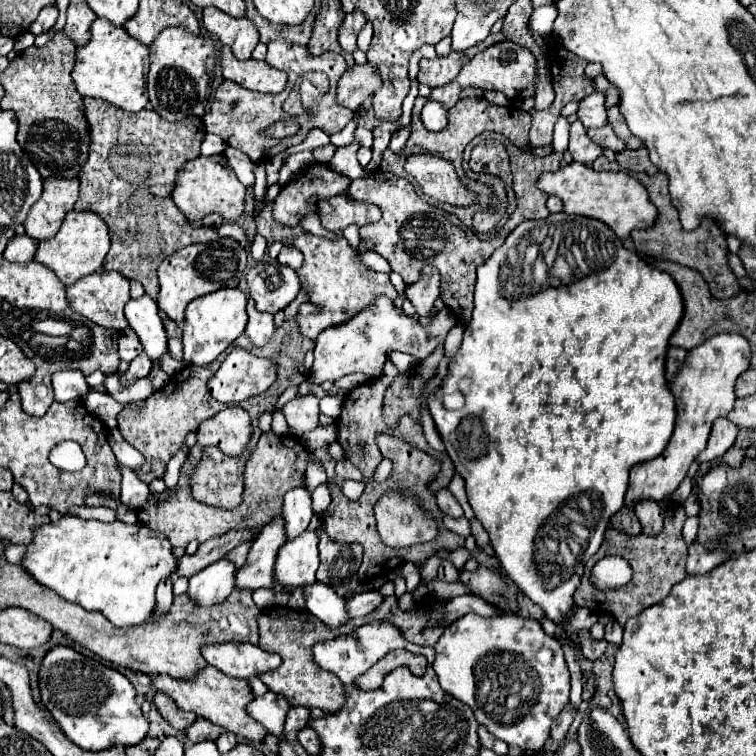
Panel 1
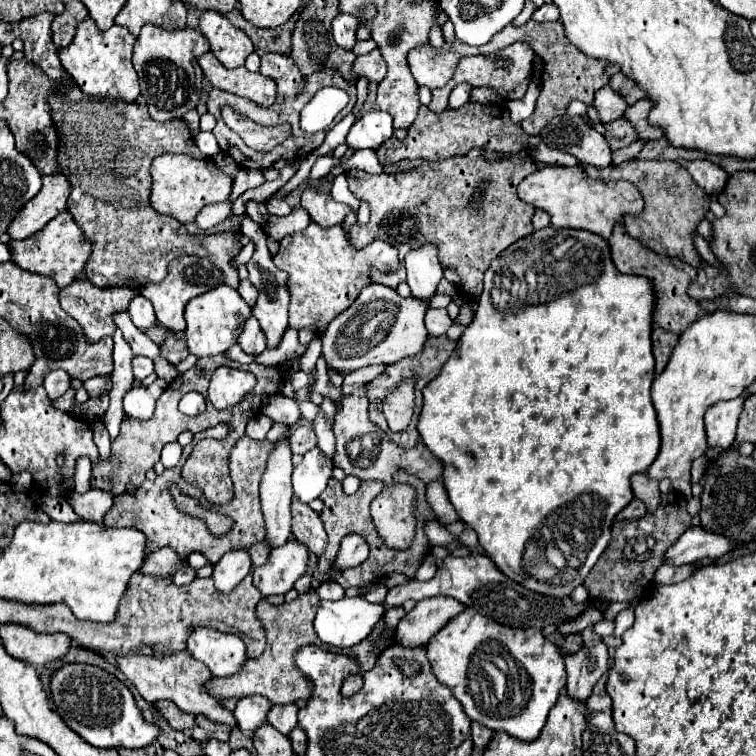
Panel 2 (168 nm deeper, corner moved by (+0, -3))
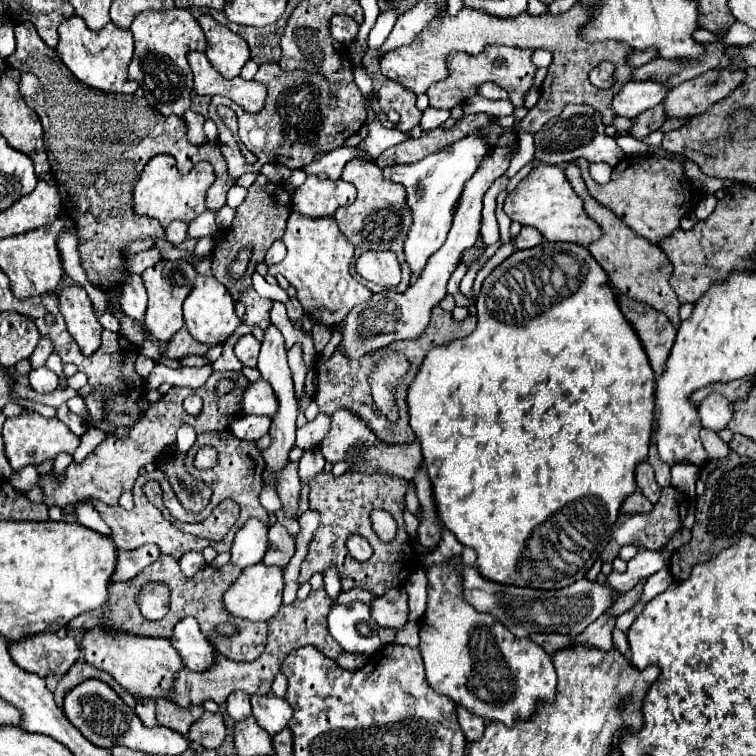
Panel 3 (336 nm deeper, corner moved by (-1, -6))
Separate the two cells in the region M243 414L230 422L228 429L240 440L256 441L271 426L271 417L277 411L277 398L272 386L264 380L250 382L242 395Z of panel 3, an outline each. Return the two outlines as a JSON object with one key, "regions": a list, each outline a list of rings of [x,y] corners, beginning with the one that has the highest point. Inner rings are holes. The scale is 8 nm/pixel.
{"regions":[[[[262,379],[250,382],[242,395],[242,409],[245,415],[273,417],[277,411],[277,398],[272,386]]],[[[241,414],[230,422],[228,429],[240,440],[256,441],[269,433],[270,426],[271,417]]]]}

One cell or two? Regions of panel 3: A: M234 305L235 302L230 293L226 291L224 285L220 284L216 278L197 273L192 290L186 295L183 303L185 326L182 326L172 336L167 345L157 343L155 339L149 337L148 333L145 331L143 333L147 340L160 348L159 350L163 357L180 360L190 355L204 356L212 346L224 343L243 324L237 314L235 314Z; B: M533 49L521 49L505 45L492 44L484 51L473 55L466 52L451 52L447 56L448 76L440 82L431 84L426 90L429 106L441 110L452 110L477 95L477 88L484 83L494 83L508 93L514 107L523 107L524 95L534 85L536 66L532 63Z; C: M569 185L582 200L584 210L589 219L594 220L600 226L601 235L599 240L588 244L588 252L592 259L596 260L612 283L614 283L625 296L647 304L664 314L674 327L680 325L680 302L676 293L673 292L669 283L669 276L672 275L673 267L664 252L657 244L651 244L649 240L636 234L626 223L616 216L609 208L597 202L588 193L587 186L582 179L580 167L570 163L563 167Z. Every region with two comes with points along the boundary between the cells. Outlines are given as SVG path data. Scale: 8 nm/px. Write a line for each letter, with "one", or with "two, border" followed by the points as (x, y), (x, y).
A: two, border (185, 325), (187, 331), (195, 339), (212, 345)
B: one
C: one

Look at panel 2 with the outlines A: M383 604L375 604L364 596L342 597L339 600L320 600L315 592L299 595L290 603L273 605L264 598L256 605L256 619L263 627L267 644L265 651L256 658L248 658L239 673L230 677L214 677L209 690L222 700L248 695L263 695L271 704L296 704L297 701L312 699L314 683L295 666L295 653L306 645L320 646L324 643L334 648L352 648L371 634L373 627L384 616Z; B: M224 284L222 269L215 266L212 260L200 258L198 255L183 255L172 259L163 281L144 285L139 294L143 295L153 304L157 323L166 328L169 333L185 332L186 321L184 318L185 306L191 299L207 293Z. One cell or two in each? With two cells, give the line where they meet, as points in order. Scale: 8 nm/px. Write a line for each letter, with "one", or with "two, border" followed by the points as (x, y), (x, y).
A: two, border (319, 599), (312, 623), (314, 633), (322, 642)
B: one

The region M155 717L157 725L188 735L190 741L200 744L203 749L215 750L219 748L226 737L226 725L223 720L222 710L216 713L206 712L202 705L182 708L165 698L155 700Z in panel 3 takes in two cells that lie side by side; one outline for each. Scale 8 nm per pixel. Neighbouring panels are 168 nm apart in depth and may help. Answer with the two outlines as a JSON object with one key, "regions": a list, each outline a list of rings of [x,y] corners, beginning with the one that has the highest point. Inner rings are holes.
{"regions":[[[[165,699],[155,700],[155,717],[157,725],[165,726],[180,734],[189,732],[193,722],[201,718],[204,708],[202,705],[182,708],[172,701]]],[[[222,710],[216,713],[204,711],[201,718],[193,722],[187,735],[190,741],[200,744],[203,749],[219,748],[226,737]]]]}

